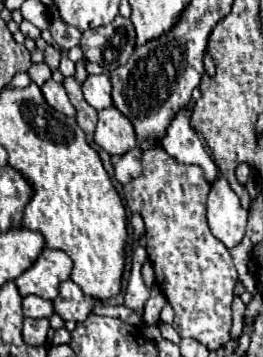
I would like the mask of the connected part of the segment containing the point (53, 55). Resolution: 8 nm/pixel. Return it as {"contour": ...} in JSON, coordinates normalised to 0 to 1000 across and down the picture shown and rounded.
{"contour":[[[175,123],[175,134],[167,134],[167,174],[175,174],[198,196],[213,196],[221,179],[228,179],[228,140],[205,134],[198,123]]]}

